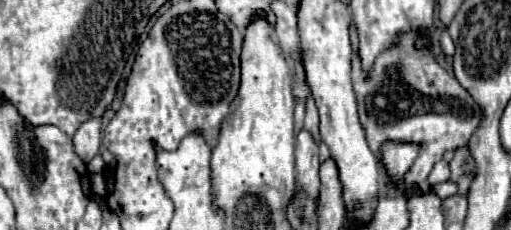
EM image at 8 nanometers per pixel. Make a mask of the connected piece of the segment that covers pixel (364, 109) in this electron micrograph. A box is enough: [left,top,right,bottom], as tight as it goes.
[353,36,483,186]

